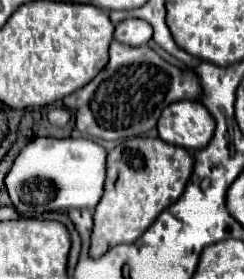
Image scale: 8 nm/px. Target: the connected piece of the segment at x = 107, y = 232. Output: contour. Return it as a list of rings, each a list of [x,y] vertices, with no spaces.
[[[130,137],[118,141],[106,157],[106,183],[104,195],[94,209],[90,257],[102,257],[110,247],[120,243],[134,243],[182,195],[192,167],[194,159],[184,147],[170,145],[162,139]]]

